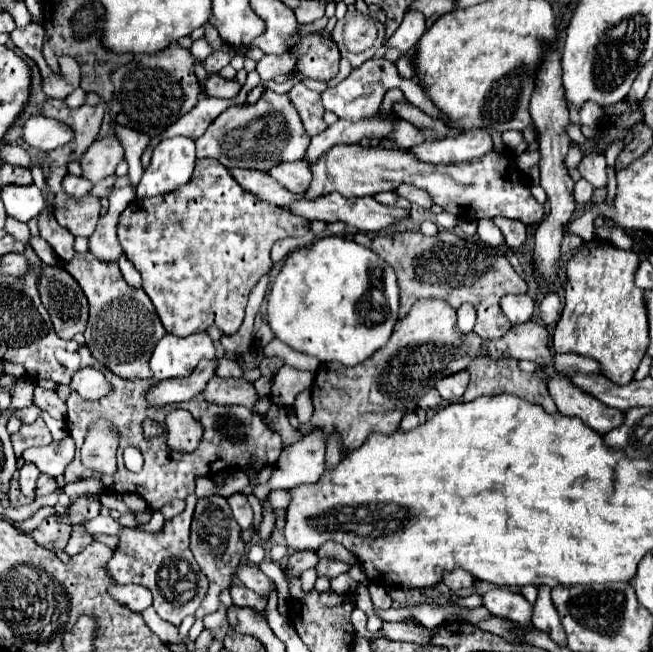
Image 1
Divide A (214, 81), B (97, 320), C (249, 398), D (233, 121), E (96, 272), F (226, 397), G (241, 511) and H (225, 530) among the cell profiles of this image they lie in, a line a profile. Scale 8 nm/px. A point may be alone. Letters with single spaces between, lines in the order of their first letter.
A
B E
C F
D
G
H

